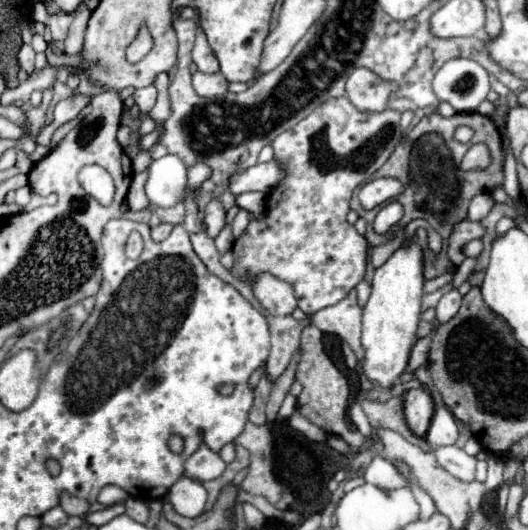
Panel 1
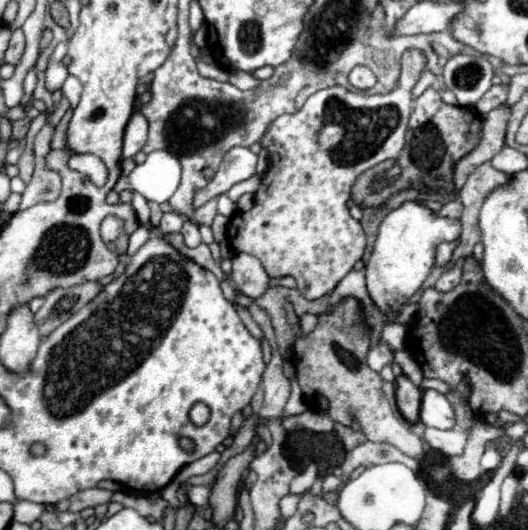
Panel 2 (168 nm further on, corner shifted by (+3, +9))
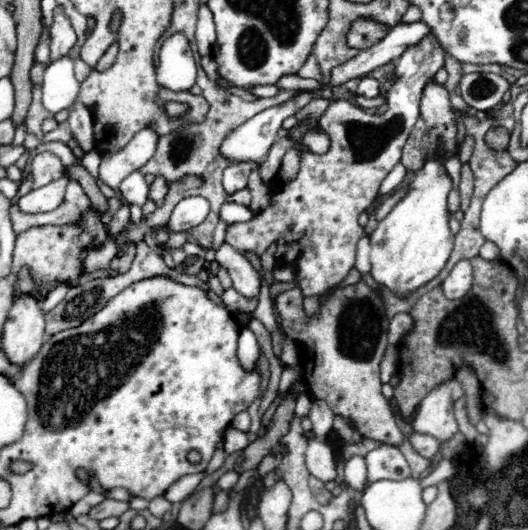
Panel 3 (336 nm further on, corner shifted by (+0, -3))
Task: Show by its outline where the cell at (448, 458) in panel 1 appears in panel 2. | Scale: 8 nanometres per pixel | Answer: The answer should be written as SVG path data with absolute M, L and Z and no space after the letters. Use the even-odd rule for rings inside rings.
M425 428L423 440L433 448L439 450L445 456L459 456L467 442L467 432L461 428L451 430L439 430L439 428Z

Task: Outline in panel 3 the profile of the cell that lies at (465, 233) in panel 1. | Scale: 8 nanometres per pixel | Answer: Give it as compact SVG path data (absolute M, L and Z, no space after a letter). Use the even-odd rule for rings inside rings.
M428 160L422 170L412 174L408 194L402 198L392 212L378 222L378 228L370 236L372 246L372 278L398 294L400 298L410 296L420 286L428 284L446 266L452 252L454 234L448 228L448 206L446 196L452 188L452 178L442 172L442 160Z

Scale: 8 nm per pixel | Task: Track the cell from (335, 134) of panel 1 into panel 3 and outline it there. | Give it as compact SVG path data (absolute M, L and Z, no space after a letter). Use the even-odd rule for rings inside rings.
M428 34L396 60L394 84L386 94L388 110L384 114L370 114L348 100L332 100L320 118L292 128L288 132L292 142L298 142L310 128L328 134L328 152L302 152L296 178L284 182L272 194L268 208L256 212L252 220L228 226L226 242L240 254L252 252L258 258L276 244L274 258L292 266L294 280L306 298L322 296L342 284L354 268L356 244L366 236L358 224L358 216L372 204L380 182L400 162L402 148L420 114L422 90L442 66L444 50L436 38Z

